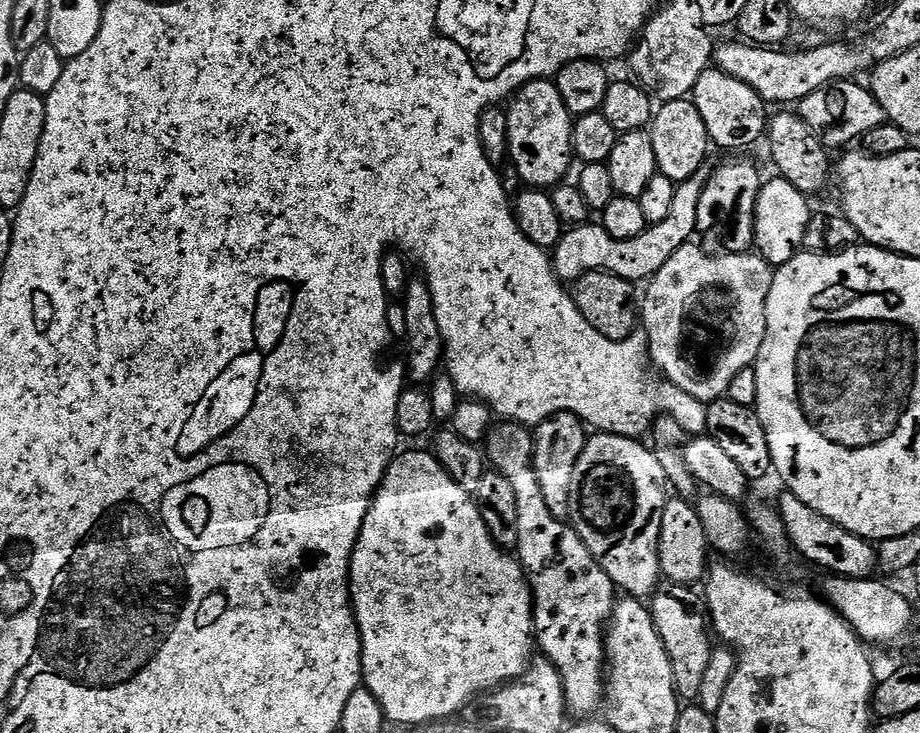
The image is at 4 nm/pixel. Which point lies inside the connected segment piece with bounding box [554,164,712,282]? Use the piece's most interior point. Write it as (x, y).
(583, 248)

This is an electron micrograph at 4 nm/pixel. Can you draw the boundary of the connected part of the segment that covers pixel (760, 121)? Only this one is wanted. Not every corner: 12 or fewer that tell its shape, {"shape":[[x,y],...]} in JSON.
{"shape":[[715,66],[690,97],[720,148],[766,132],[764,99]]}

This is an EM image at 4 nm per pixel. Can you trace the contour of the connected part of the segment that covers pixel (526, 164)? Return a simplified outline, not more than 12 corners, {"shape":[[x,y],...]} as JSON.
{"shape":[[555,83],[511,97],[508,154],[529,189],[551,190],[574,164]]}

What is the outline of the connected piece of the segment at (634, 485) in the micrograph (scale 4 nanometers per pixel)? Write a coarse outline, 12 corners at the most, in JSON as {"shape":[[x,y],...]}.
{"shape":[[589,435],[566,516],[625,595],[651,597],[666,481],[653,449]]}

